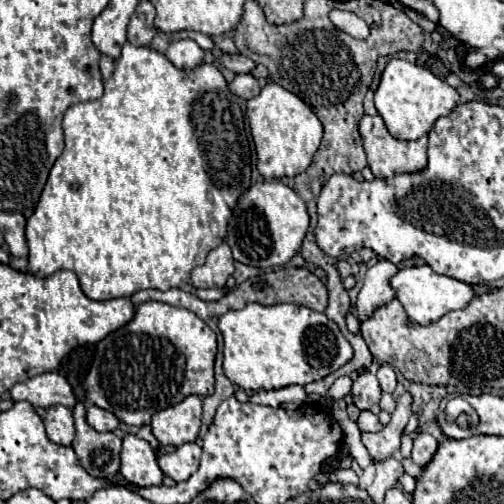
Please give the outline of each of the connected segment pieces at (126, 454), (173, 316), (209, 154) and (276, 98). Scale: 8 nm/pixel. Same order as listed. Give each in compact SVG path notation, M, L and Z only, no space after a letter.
M126 435L122 443L120 475L134 485L160 485L164 473L158 467L156 453L150 443L136 435Z
M148 301L136 307L134 319L120 331L110 333L96 345L96 355L90 373L84 379L86 399L106 411L112 411L126 425L148 425L152 413L176 405L190 395L212 395L214 391L214 357L216 333L192 311L172 307L158 301Z
M126 43L122 47L122 55L116 61L116 69L112 77L104 83L104 95L96 101L86 101L72 105L64 113L64 137L66 147L62 155L56 159L40 201L34 209L34 215L28 219L26 225L26 241L28 241L28 273L36 277L48 277L58 269L70 269L78 275L80 287L88 299L104 301L114 297L130 297L140 289L160 289L168 291L172 287L184 289L190 283L190 271L206 261L208 251L216 249L224 237L226 227L232 217L232 209L236 207L238 199L250 187L250 143L244 129L242 109L234 93L230 93L224 75L214 65L200 65L196 69L176 69L166 55L150 49L150 47L136 47Z
M268 81L258 97L248 99L248 123L258 155L258 171L264 179L286 179L304 173L322 141L322 123L314 111L284 87Z

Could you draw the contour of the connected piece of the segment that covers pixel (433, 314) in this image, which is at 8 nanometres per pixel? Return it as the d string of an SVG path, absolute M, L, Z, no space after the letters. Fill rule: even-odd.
M428 265L398 271L392 277L392 287L396 291L396 299L404 305L408 319L418 325L430 325L454 309L464 309L476 297L472 285L446 275L438 275Z

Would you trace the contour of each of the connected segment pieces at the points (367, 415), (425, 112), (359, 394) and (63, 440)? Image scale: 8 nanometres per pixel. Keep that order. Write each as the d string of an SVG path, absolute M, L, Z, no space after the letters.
M362 411L356 423L358 423L358 429L360 429L360 431L376 433L376 431L380 431L380 429L382 429L382 423L378 421L378 417L376 417L372 411Z
M392 59L382 73L374 105L396 139L418 139L434 127L438 117L448 115L458 105L458 91L420 65Z
M364 371L358 375L358 379L352 383L352 399L358 409L370 409L380 401L380 385L376 375L370 371Z
M54 405L50 409L46 409L46 417L44 417L44 425L46 425L46 433L48 437L58 443L68 447L74 439L74 419L72 419L72 411L64 405Z

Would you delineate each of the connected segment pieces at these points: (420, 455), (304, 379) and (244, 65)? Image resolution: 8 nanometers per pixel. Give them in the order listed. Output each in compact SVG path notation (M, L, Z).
M418 433L414 439L412 461L420 467L426 467L438 449L438 441L430 433Z
M248 303L244 309L228 311L220 317L218 327L224 337L224 375L244 391L258 389L282 389L288 385L306 385L318 379L324 379L344 363L352 359L352 347L324 313L312 311L302 305L272 305L264 307L258 303Z
M222 53L220 57L216 57L216 61L220 65L224 65L226 69L234 71L234 73L250 73L254 69L254 61L244 57L244 55L228 55L228 53Z

